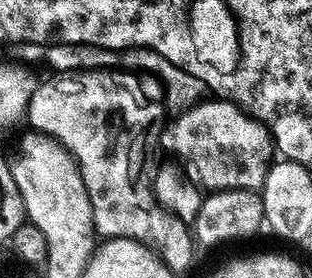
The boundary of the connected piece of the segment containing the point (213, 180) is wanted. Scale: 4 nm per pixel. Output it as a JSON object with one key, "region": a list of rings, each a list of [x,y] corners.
{"region":[[[208,97],[173,119],[176,120],[168,127],[168,147],[184,159],[183,166],[193,183],[208,193],[263,188],[268,168],[274,162],[272,135],[243,107],[223,97]]]}

